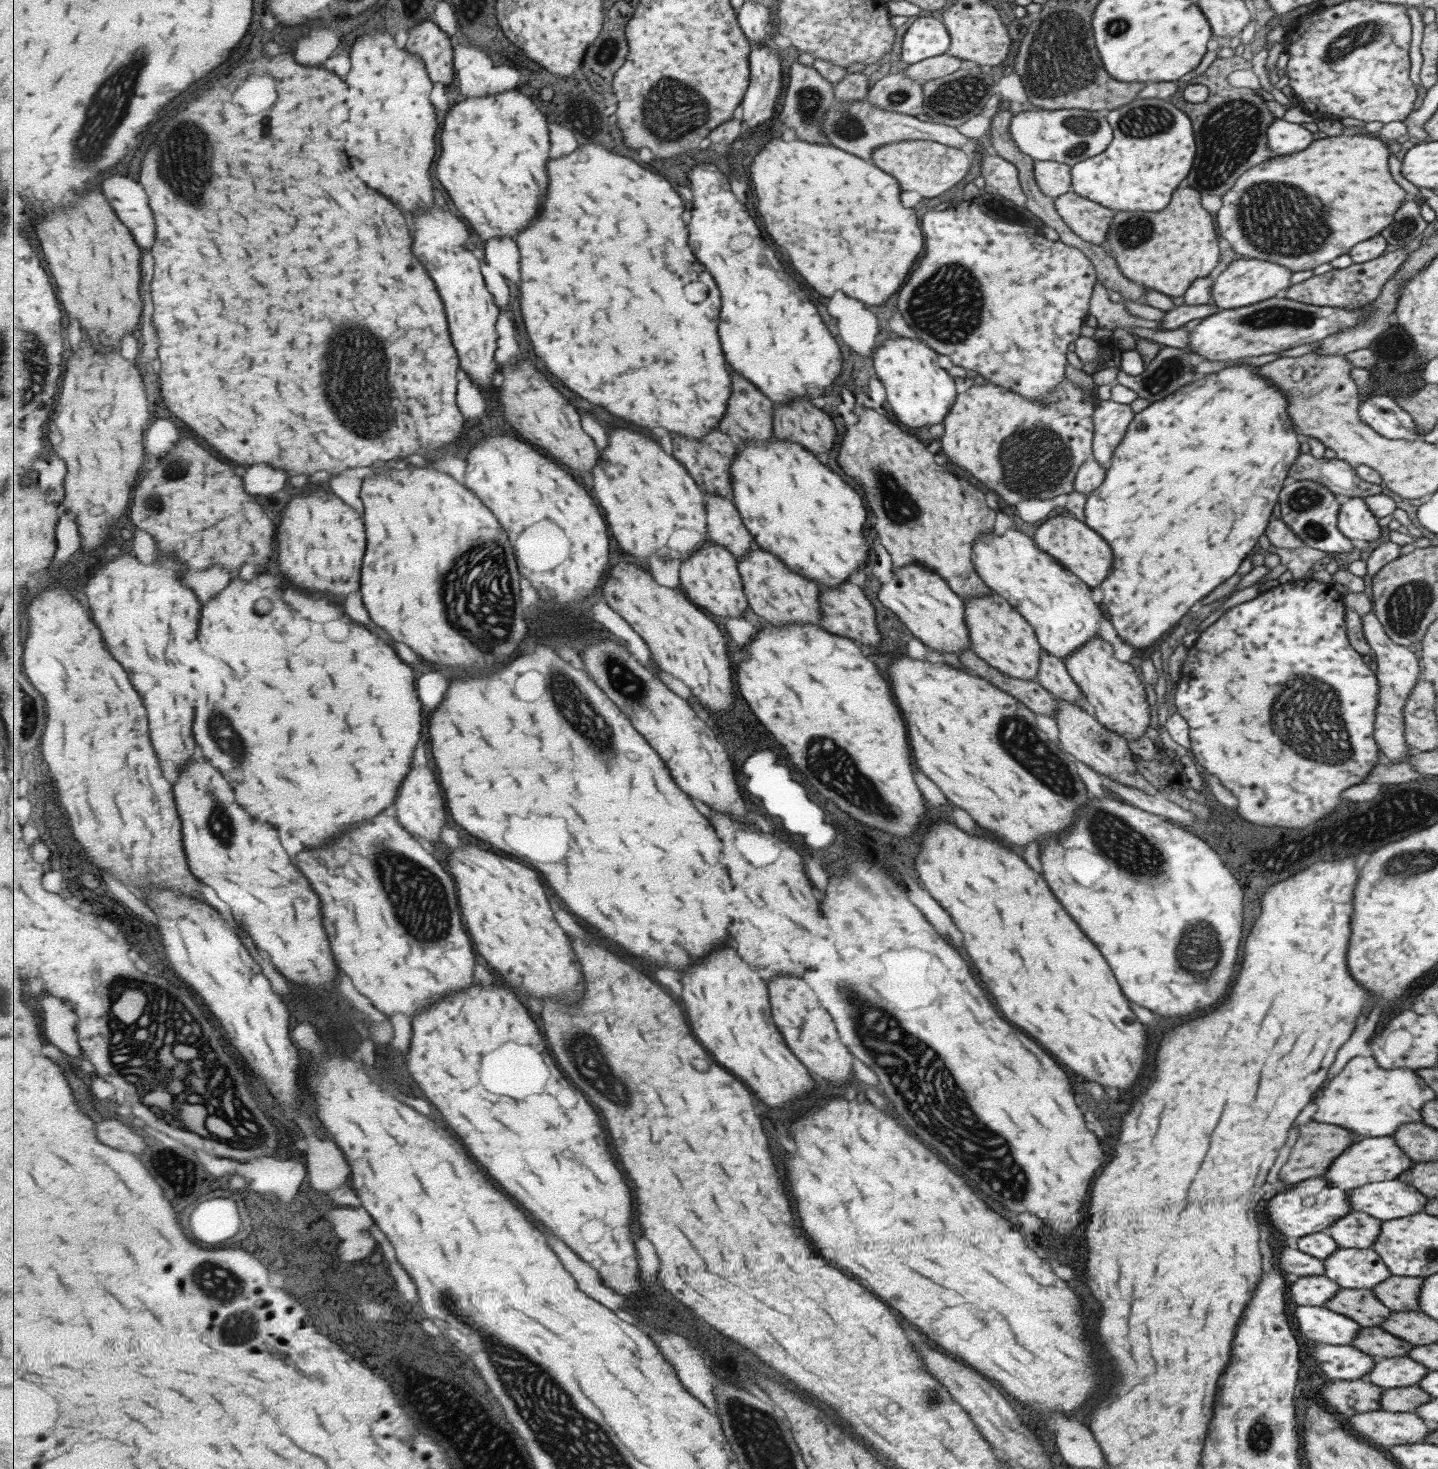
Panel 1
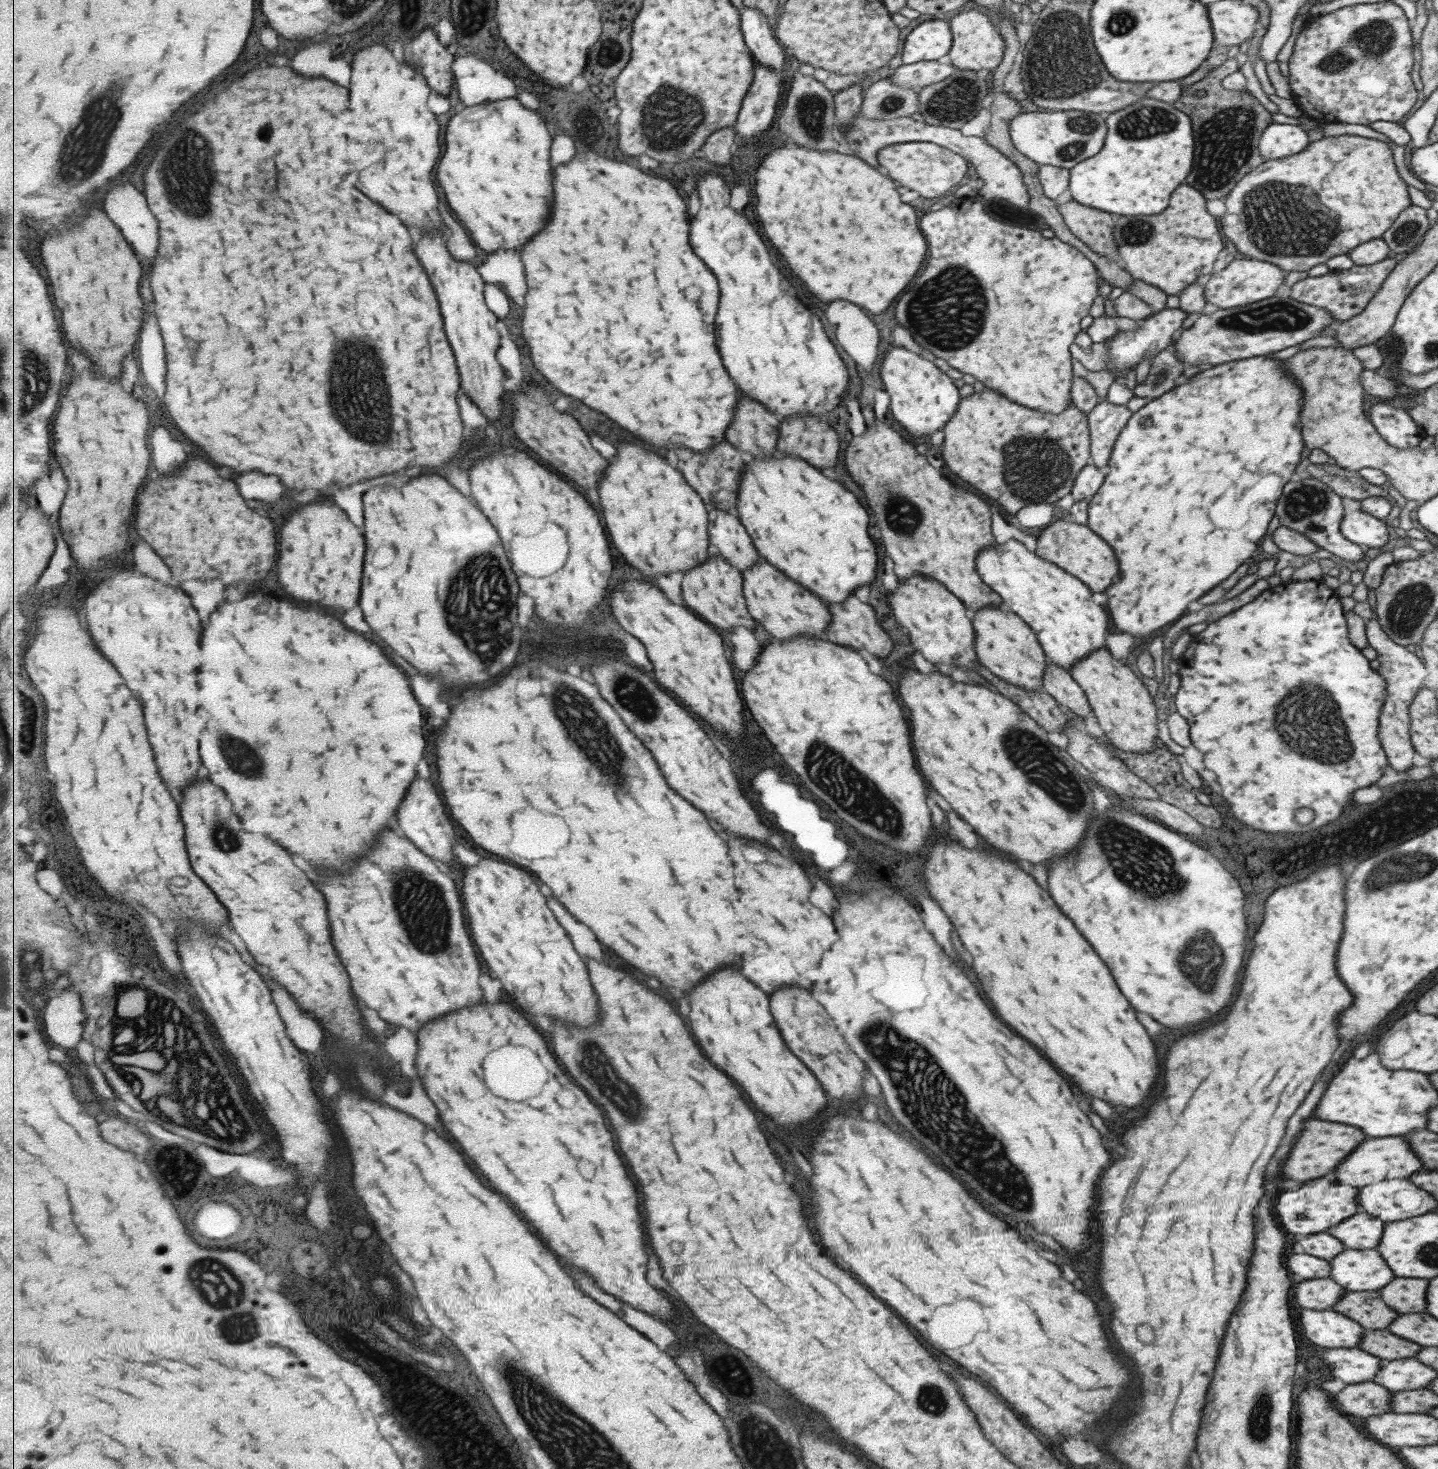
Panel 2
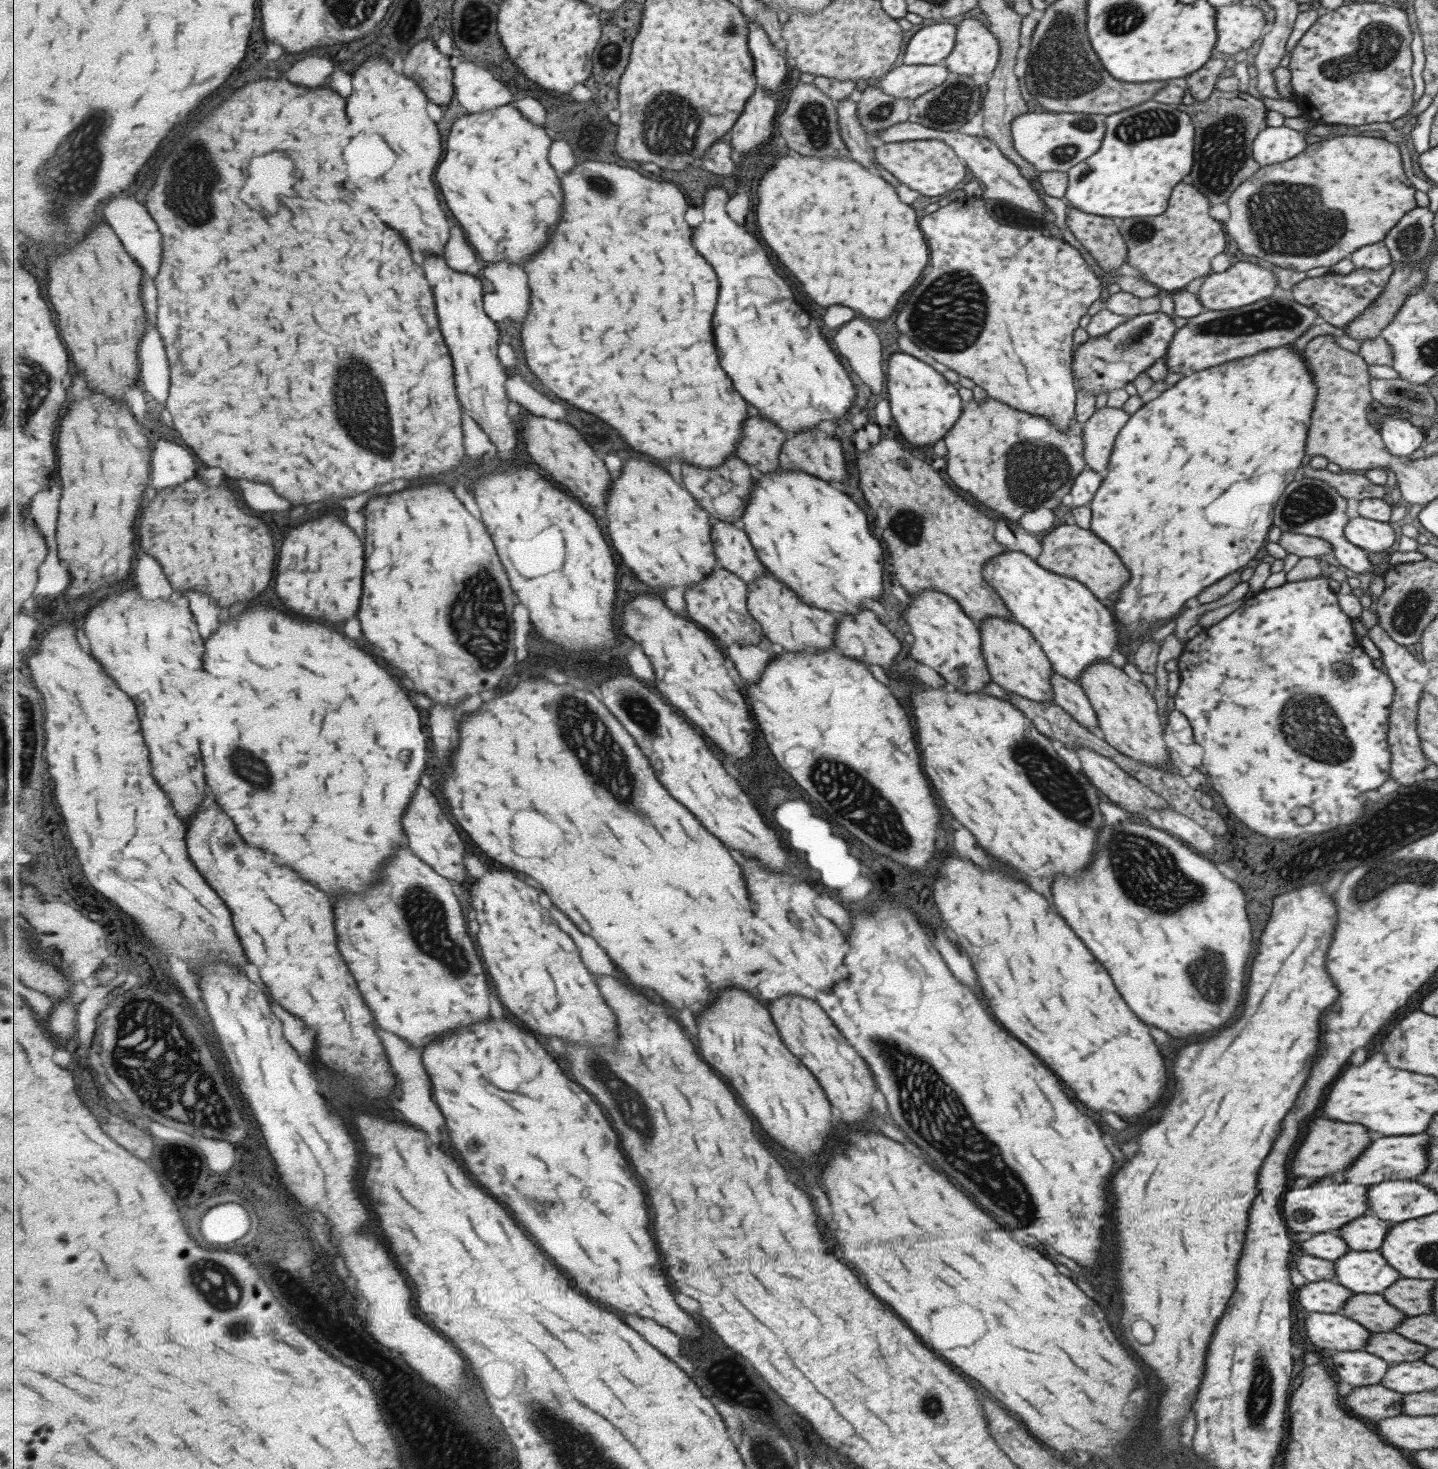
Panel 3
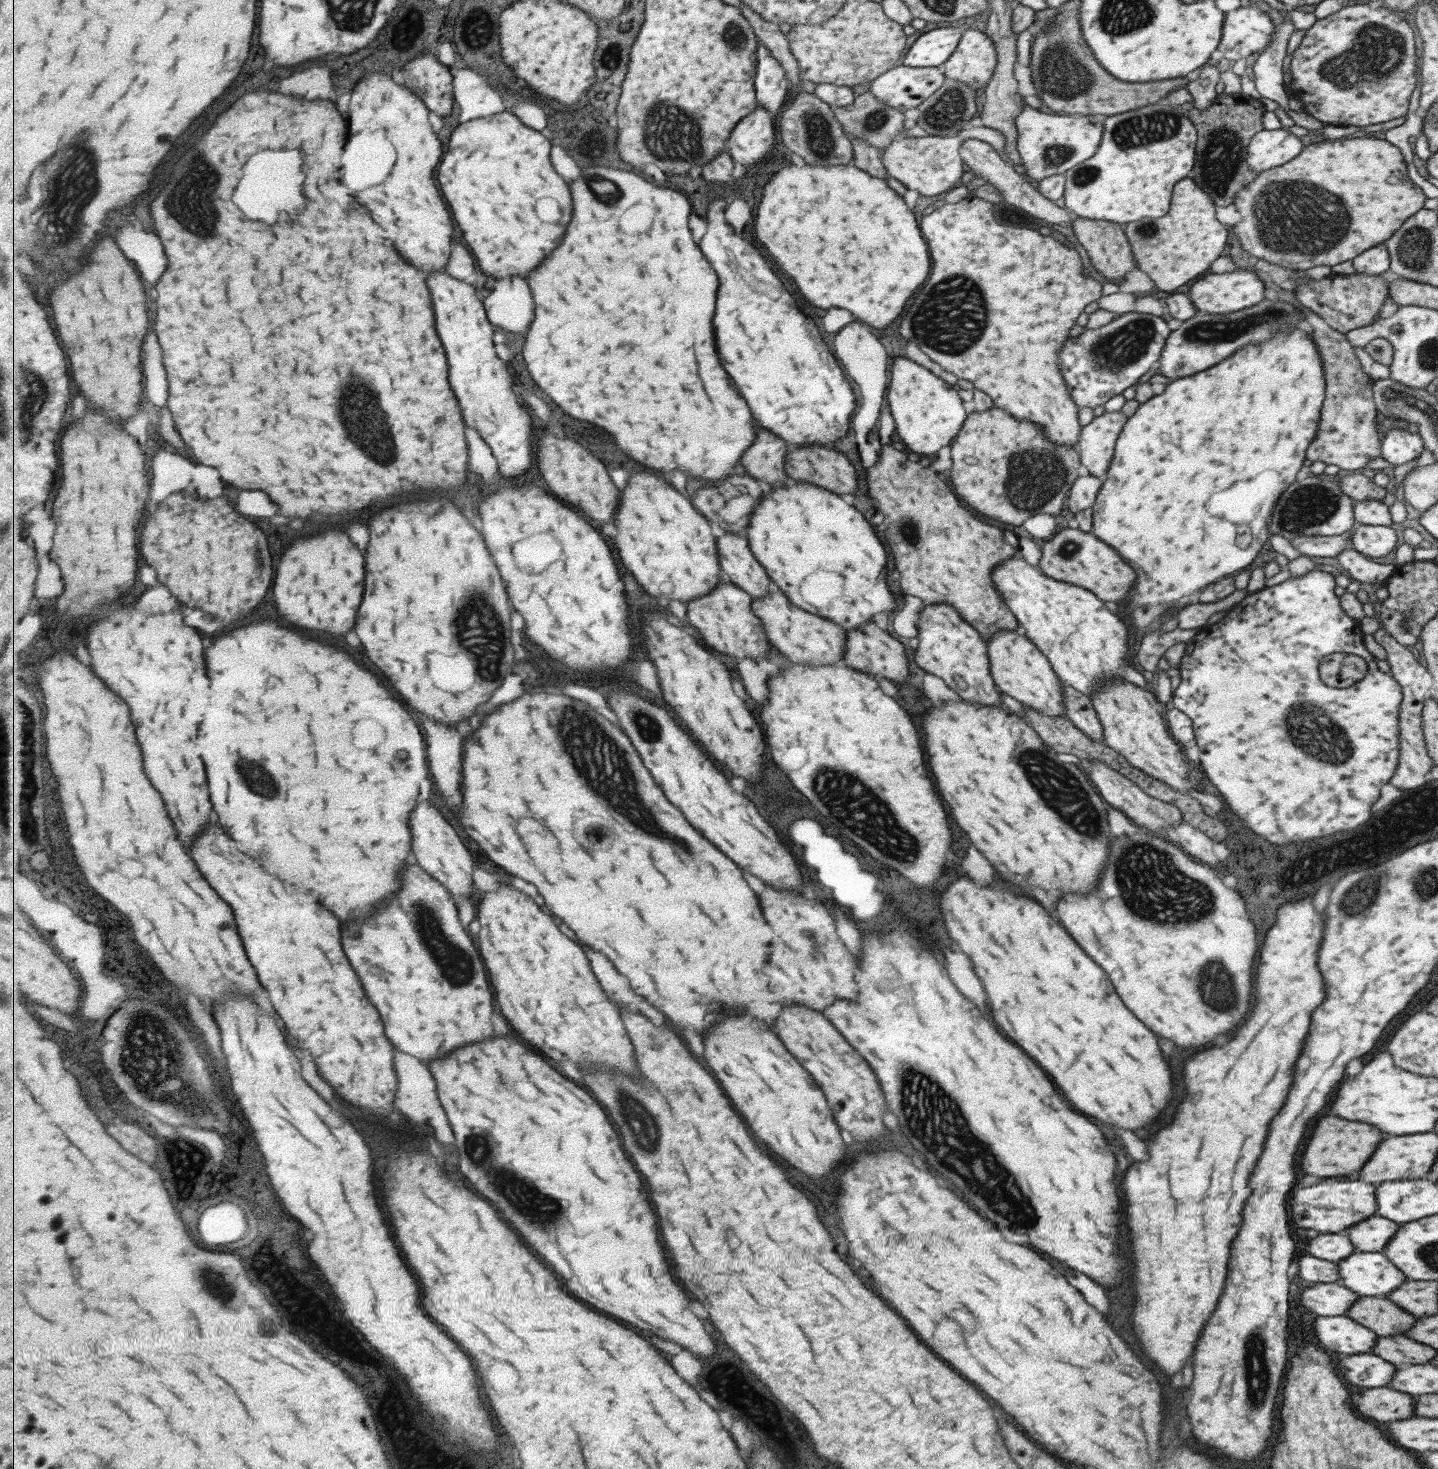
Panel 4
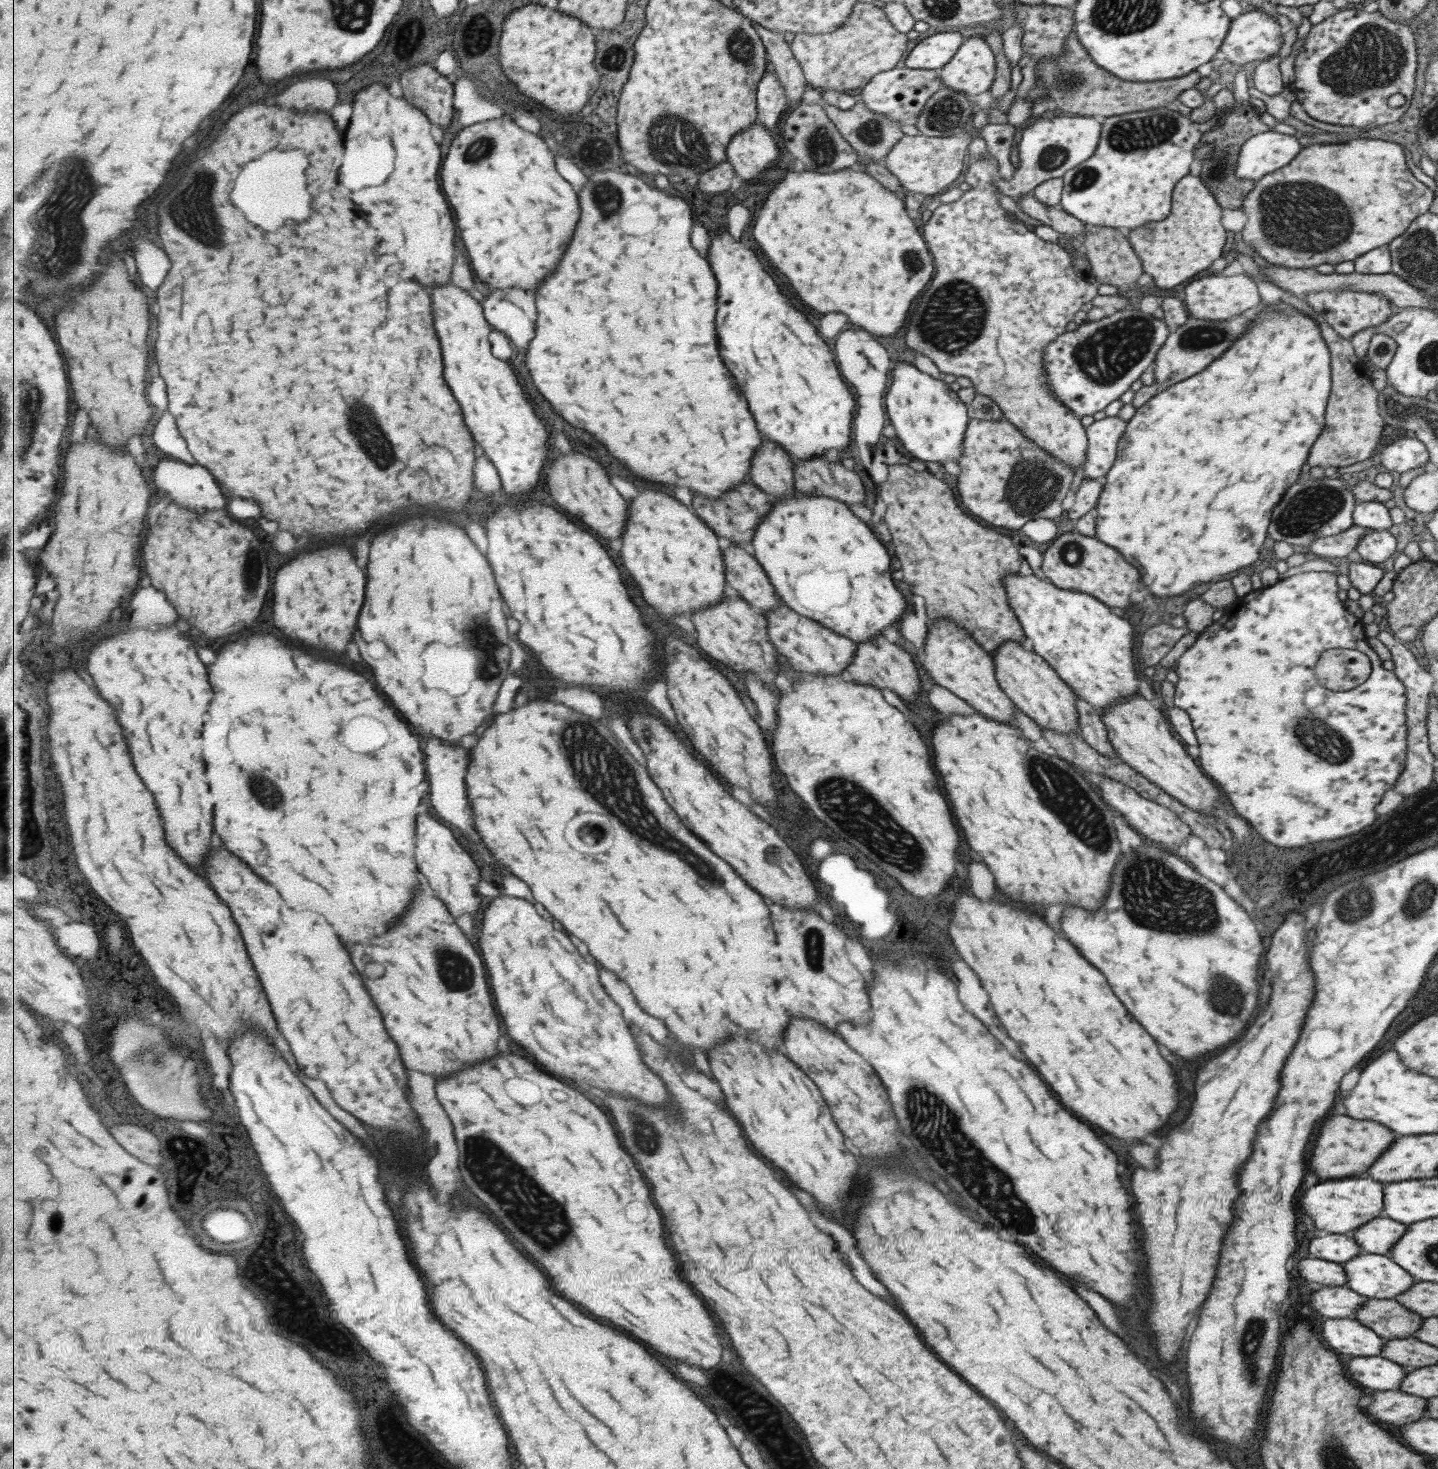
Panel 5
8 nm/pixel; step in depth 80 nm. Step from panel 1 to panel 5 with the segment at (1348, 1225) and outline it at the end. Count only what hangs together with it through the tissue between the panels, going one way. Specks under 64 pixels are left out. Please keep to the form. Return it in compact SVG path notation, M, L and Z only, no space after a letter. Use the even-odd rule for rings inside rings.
M1379 1216L1359 1226L1350 1235L1359 1244L1361 1252L1387 1255L1405 1231L1406 1225Z

